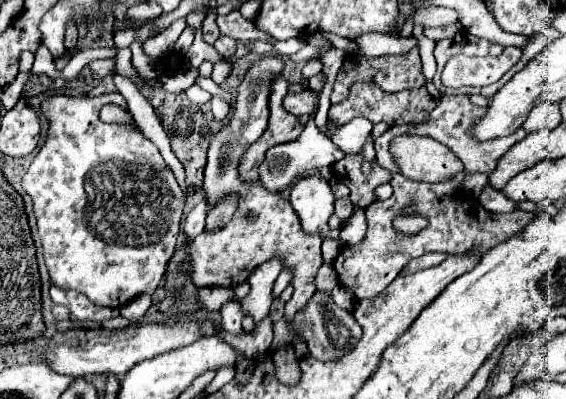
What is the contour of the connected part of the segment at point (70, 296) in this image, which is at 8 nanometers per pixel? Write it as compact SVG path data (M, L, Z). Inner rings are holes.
M56 286L50 288L50 298L56 304L62 304L70 310L70 314L82 322L94 322L94 324L102 324L104 320L116 318L118 310L112 308L100 308L96 304L92 304L86 296L82 296L80 292L74 290L60 290Z

